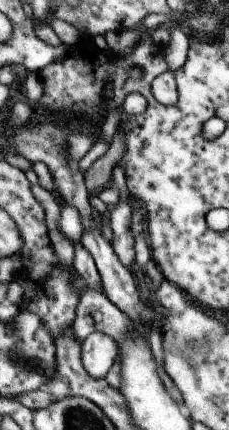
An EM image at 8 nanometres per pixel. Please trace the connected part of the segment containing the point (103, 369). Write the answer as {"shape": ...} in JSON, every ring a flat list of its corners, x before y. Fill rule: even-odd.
{"shape":[[92,333,82,343,82,356,87,371,94,378,104,378,115,365,119,348,118,341,108,333]]}

